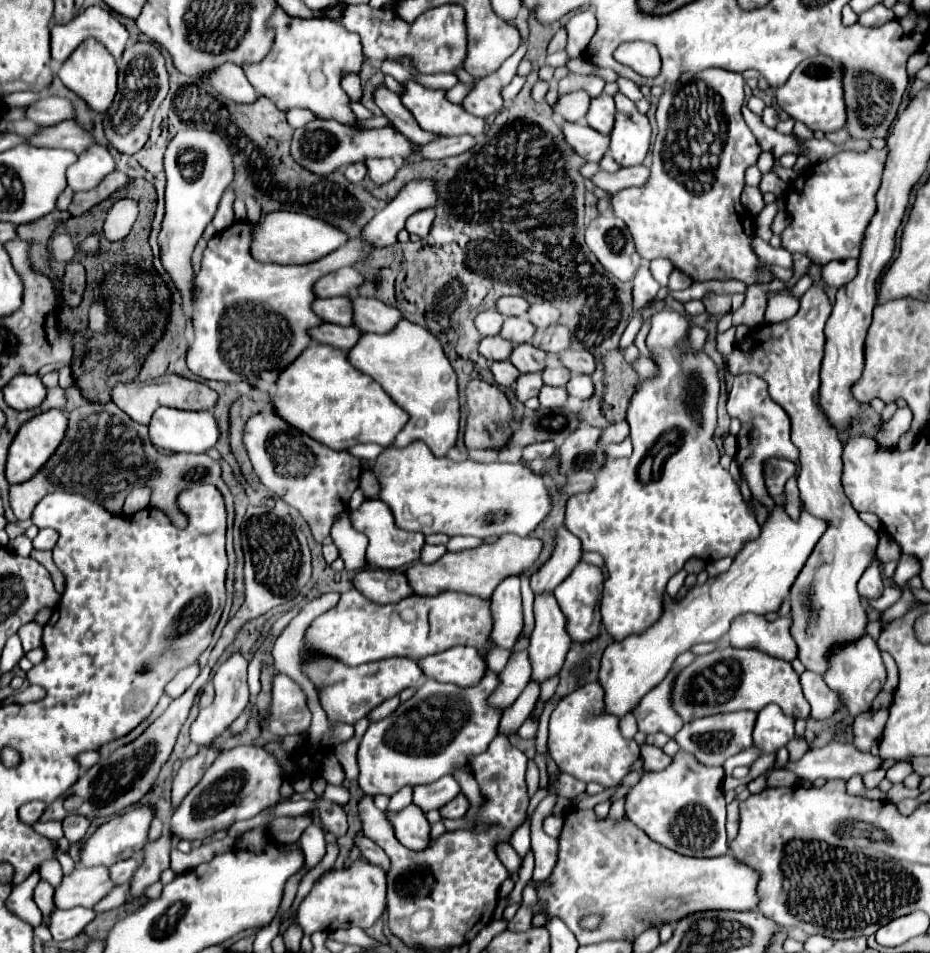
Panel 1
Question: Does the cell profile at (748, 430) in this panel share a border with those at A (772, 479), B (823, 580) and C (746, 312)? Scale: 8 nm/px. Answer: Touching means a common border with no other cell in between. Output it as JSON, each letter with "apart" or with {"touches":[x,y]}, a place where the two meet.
{"A":{"touches":[763,473]},"B":{"touches":[778,405]},"C":"apart"}

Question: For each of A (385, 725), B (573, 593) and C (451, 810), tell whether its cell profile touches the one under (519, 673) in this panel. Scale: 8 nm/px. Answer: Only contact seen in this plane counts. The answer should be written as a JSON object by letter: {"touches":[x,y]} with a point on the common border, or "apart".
{"A":{"touches":[491,705]},"B":"apart","C":"apart"}

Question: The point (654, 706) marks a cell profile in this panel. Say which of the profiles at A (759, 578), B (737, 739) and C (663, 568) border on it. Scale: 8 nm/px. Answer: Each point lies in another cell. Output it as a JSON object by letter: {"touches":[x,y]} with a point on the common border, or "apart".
{"A":{"touches":[648,691]},"B":{"touches":[678,730]},"C":"apart"}

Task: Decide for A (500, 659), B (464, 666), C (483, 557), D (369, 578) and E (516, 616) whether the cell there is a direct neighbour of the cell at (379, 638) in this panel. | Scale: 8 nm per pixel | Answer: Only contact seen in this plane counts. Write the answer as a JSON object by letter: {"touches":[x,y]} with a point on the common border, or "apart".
{"A":{"touches":[489,650]},"B":{"touches":[453,647]},"C":{"touches":[452,591]},"D":{"touches":[379,603]},"E":{"touches":[492,624]}}

